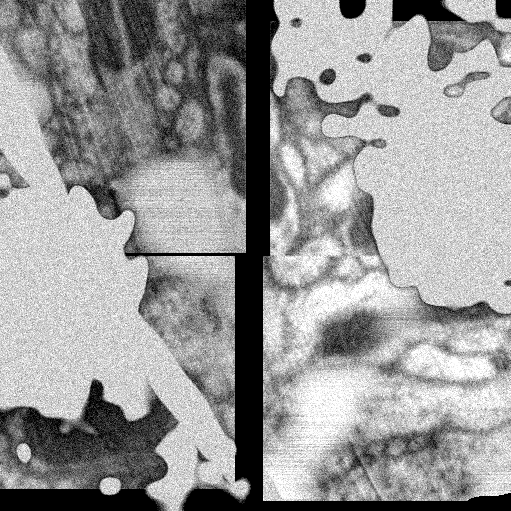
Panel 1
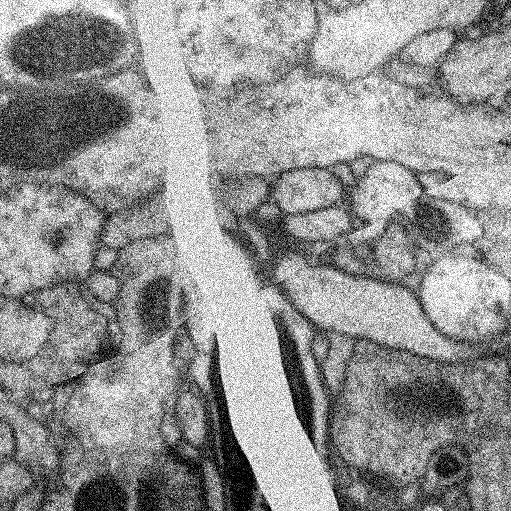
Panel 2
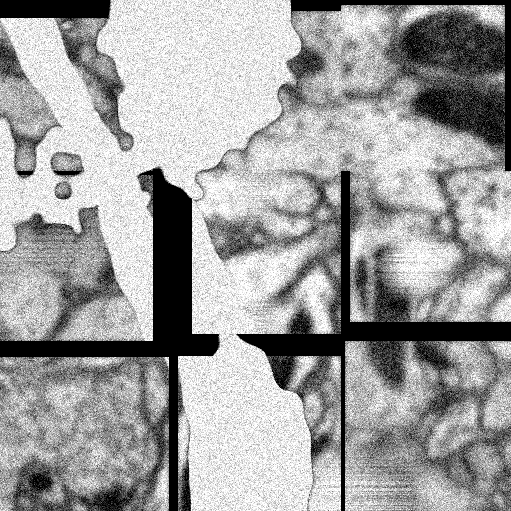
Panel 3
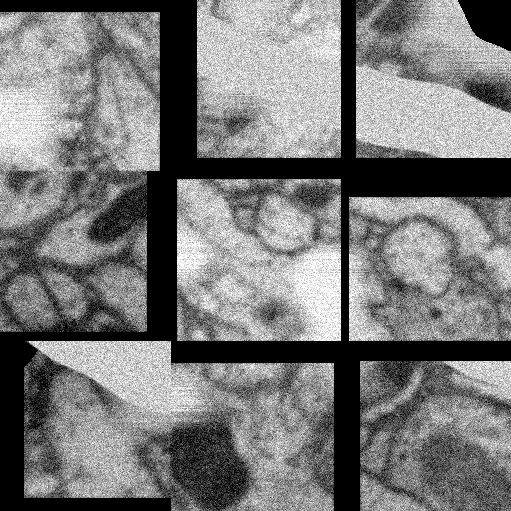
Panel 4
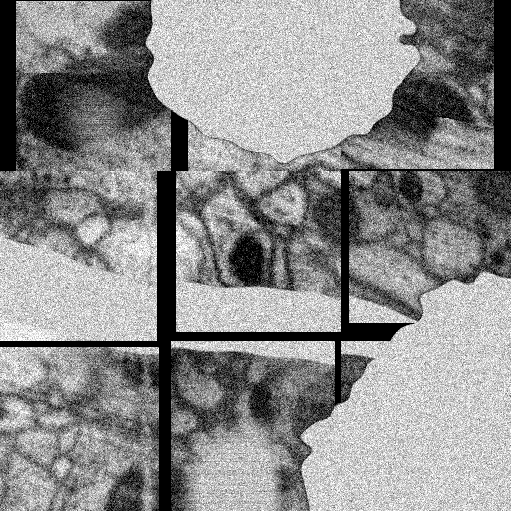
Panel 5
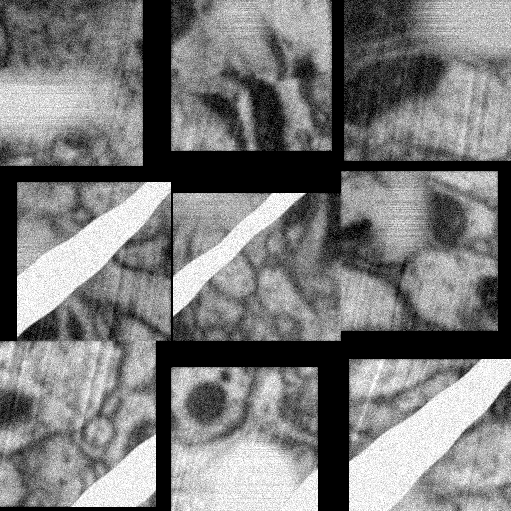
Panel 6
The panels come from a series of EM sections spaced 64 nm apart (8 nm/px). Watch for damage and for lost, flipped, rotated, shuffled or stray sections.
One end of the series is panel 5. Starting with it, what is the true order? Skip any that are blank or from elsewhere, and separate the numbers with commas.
5, 1, 4, 2, 3, 6

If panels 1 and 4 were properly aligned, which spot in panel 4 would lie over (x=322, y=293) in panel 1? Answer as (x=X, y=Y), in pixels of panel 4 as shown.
(x=214, y=201)

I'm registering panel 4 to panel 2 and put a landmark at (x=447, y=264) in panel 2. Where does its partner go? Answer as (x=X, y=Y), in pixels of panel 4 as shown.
(x=386, y=260)

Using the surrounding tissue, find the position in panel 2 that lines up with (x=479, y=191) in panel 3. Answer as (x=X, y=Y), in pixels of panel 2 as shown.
(x=76, y=227)

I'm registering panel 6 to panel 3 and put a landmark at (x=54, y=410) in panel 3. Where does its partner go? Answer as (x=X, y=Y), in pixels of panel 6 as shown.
(x=98, y=46)

